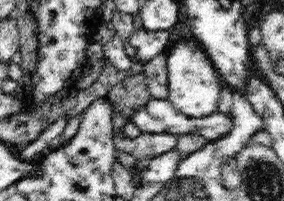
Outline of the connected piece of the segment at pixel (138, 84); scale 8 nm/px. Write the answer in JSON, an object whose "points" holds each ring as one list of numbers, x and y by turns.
{"points":[[141,71,126,77,120,85,112,87,106,96,112,107,128,119,135,109,142,107,152,98,147,85,147,75]]}

